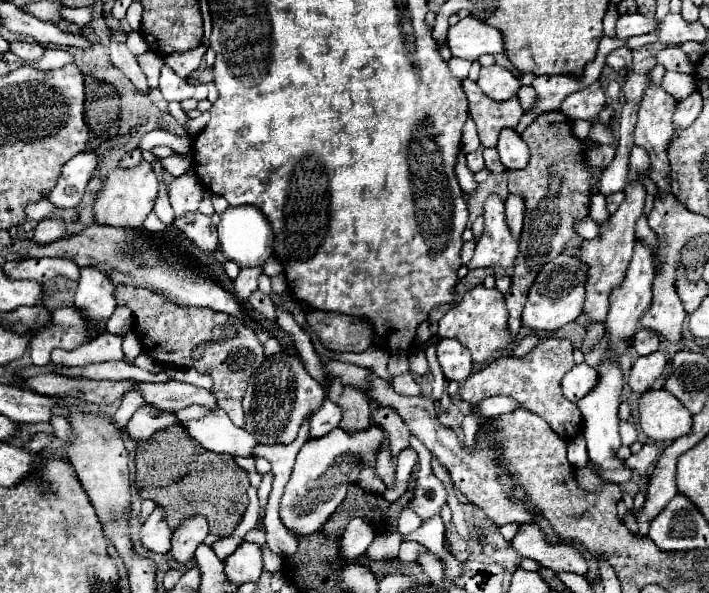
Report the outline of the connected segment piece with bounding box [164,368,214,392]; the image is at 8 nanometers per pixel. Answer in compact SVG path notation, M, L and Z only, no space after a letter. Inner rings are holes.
M164 368L164 372L174 380L180 380L180 382L186 382L186 384L192 384L192 386L212 392L212 386L214 386L212 378L206 374L200 374L194 368Z

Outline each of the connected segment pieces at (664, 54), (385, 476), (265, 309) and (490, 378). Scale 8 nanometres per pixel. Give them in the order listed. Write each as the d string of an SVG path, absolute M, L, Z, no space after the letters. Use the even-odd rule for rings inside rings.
M666 48L666 50L658 52L656 54L656 62L658 64L664 64L666 70L692 74L692 64L690 64L688 56L684 54L684 50L680 50L680 48Z
M386 440L386 444L382 444L382 452L378 452L378 464L376 464L376 472L378 476L384 480L386 486L390 486L394 482L394 474L396 474L396 464L392 462L392 454L390 454L390 442Z
M256 290L252 296L250 296L250 300L248 300L252 306L254 306L254 310L256 312L260 312L266 320L270 320L272 324L276 324L276 310L274 310L274 302L272 302L272 298L268 296L268 294L264 294L264 292L260 292L260 290Z
M544 338L526 356L522 356L522 358L500 356L492 364L488 364L486 368L482 368L480 372L472 374L464 382L460 394L470 404L478 404L480 400L490 398L490 396L516 398L520 404L524 404L526 410L530 410L530 412L538 414L540 418L544 418L558 436L564 436L566 440L574 438L576 432L582 426L582 416L580 416L578 406L564 398L562 388L560 388L562 376L568 370L574 368L572 352L574 352L574 348L572 348L572 344L568 340Z

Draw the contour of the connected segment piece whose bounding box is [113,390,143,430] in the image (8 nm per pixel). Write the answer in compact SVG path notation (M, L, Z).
M130 390L122 399L121 405L113 416L117 427L124 430L135 411L143 405L143 396L138 390Z

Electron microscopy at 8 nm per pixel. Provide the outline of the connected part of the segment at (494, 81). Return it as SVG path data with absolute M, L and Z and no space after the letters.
M494 64L490 68L480 68L478 86L484 90L486 96L490 96L498 102L504 102L518 94L520 80L510 70Z

